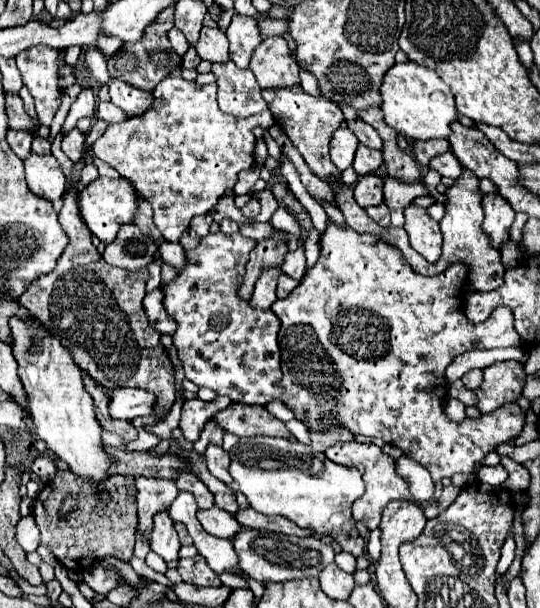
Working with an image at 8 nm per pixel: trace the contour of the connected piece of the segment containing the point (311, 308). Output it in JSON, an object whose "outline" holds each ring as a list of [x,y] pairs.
{"outline":[[[327,220],[327,228],[319,242],[319,260],[311,266],[311,270],[307,270],[301,284],[287,298],[277,300],[271,306],[281,320],[279,346],[283,378],[277,384],[283,388],[281,402],[313,432],[327,430],[323,426],[323,418],[331,416],[339,422],[339,426],[351,430],[353,434],[383,438],[385,444],[401,448],[405,456],[417,460],[429,470],[435,482],[433,502],[441,497],[444,488],[441,478],[457,472],[473,474],[481,460],[495,450],[495,444],[509,442],[509,434],[517,434],[517,422],[519,418],[523,420],[523,412],[517,404],[509,404],[501,410],[493,410],[493,414],[497,414],[493,418],[481,416],[453,422],[443,412],[443,406],[437,406],[437,394],[407,392],[429,392],[429,382],[437,382],[437,370],[443,370],[445,364],[465,351],[521,346],[521,336],[513,328],[513,316],[507,306],[499,306],[485,322],[465,322],[463,284],[467,282],[469,270],[465,270],[461,262],[449,264],[441,274],[421,276],[413,272],[395,246],[373,234],[359,234],[347,228],[349,226],[341,228]]]}

